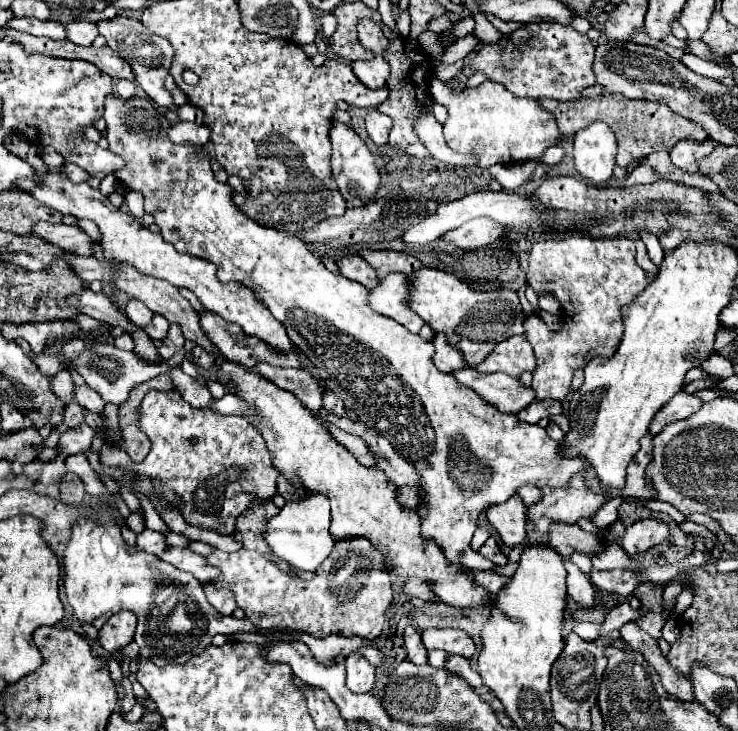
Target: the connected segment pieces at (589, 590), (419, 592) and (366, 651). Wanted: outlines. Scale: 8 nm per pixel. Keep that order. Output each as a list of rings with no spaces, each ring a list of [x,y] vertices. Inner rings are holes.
[[[565,560],[565,568],[567,568],[567,592],[571,596],[571,600],[579,606],[589,610],[591,606],[597,606],[595,600],[595,590],[589,582],[589,578],[585,574],[581,574],[581,570],[577,570],[577,566],[571,560]]]
[[[409,580],[403,586],[403,592],[409,594],[409,596],[417,596],[421,600],[427,600],[427,602],[435,600],[435,594],[431,592],[431,584],[427,584],[425,580]]]
[[[364,646],[363,648],[359,649],[358,653],[375,667],[381,665],[383,662],[383,654],[379,651],[378,648],[374,646]]]

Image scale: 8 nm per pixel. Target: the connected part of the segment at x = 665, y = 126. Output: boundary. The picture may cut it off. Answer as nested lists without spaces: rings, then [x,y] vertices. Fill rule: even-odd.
[[[601,94],[595,100],[593,98],[581,98],[581,100],[573,100],[573,102],[559,102],[559,100],[545,98],[545,100],[541,100],[541,106],[543,106],[543,110],[547,110],[547,112],[551,112],[555,116],[561,136],[571,136],[577,130],[587,128],[593,120],[607,122],[613,128],[615,136],[617,136],[617,142],[619,142],[617,164],[623,166],[623,168],[633,158],[645,158],[647,154],[661,152],[661,150],[671,152],[671,148],[679,140],[691,138],[691,140],[703,142],[707,138],[703,134],[703,130],[695,122],[691,122],[691,120],[687,120],[687,118],[671,112],[663,104],[649,102],[649,100],[635,102],[635,100],[629,100],[629,98],[619,96],[619,94]],[[689,124],[691,124],[691,128],[689,128]]]

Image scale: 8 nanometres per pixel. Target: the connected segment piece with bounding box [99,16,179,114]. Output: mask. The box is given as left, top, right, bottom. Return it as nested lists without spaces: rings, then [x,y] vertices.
[[[117,16],[113,20],[101,20],[99,22],[99,34],[107,38],[107,46],[111,50],[115,50],[121,58],[125,58],[135,76],[139,86],[145,90],[145,94],[161,108],[171,110],[177,114],[179,106],[173,102],[171,92],[165,88],[165,76],[169,74],[169,66],[171,66],[171,58],[173,58],[173,48],[165,38],[159,38],[155,34],[151,34],[137,18],[129,18],[129,16]]]

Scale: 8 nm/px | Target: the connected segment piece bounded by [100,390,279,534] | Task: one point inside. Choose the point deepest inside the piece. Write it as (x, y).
(218, 464)

